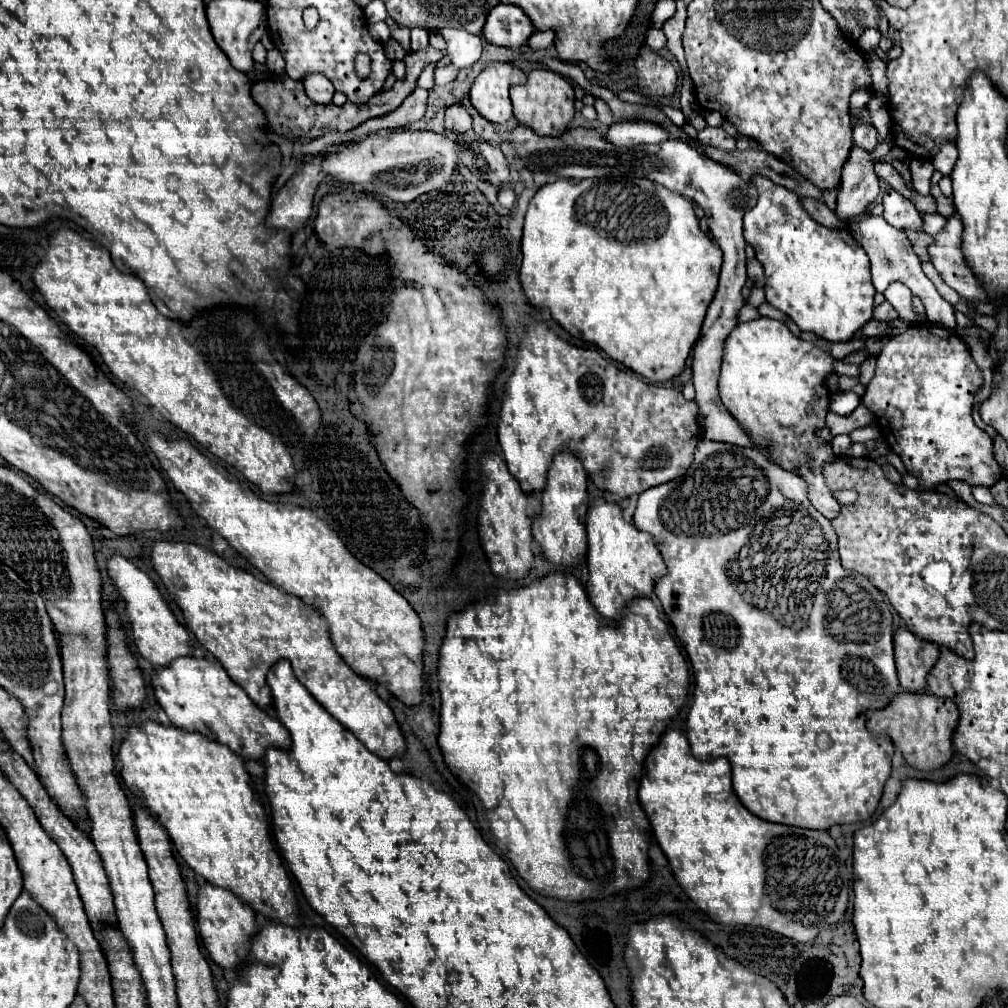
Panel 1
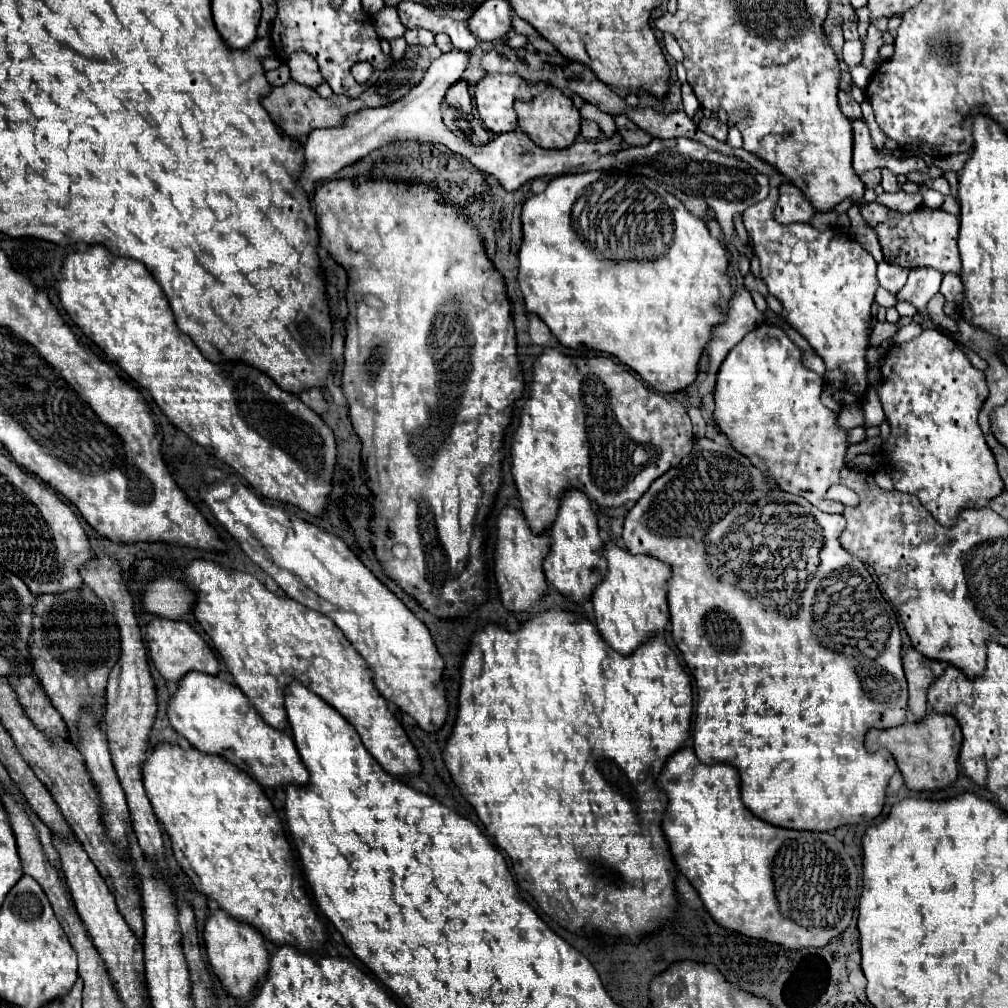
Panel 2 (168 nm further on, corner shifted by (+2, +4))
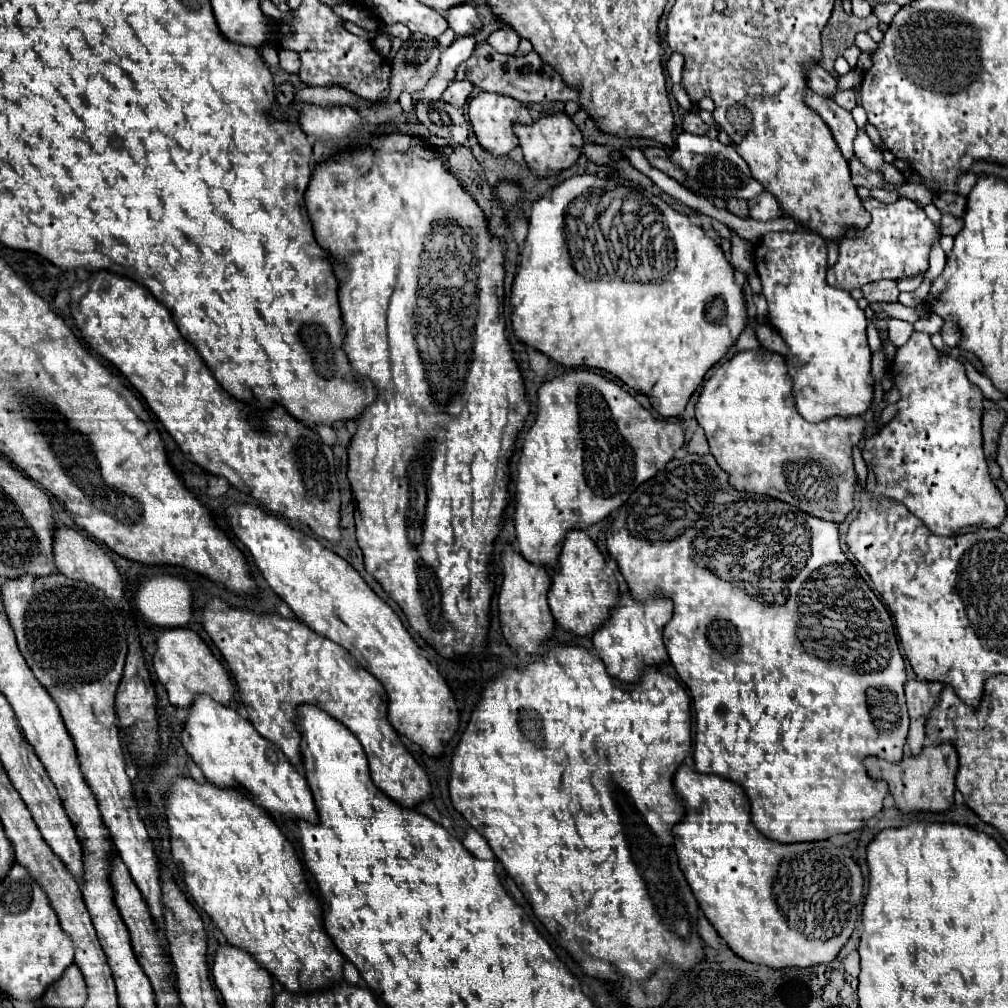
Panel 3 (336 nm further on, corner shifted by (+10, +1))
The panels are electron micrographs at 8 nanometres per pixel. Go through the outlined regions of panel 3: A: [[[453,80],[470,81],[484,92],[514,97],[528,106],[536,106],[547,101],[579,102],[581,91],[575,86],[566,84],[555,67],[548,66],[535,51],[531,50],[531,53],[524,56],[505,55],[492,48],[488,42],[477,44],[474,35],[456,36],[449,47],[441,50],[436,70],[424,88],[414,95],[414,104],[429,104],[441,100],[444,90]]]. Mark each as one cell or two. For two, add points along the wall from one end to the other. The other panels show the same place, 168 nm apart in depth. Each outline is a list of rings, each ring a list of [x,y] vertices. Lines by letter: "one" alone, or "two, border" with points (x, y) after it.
A: two, border (476, 43), (471, 55), (456, 70), (453, 76), (454, 79)

